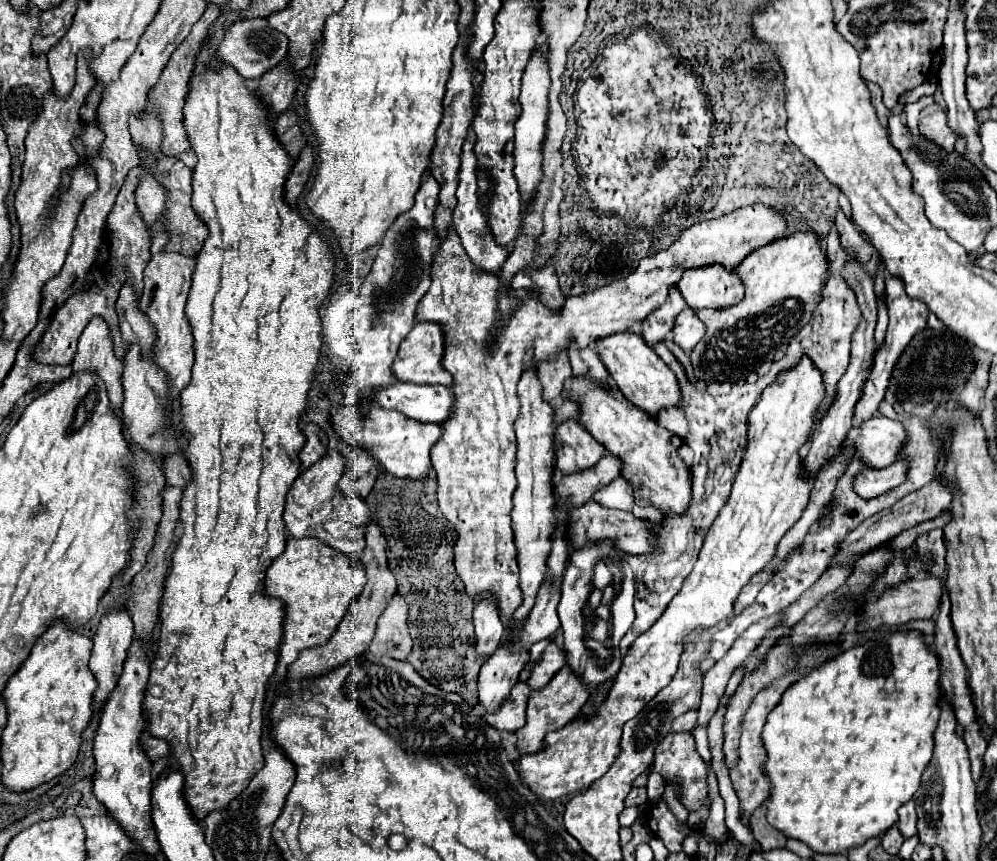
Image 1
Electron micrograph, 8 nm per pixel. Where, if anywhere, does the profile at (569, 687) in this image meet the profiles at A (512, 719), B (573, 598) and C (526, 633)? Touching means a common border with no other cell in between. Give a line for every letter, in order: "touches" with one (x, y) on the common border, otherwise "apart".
A: touches (525, 711)
B: touches (578, 679)
C: apart

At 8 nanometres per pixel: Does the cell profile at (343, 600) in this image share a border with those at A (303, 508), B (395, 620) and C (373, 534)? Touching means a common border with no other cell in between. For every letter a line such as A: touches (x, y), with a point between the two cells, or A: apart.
A: touches (323, 542)
B: apart
C: touches (345, 613)

